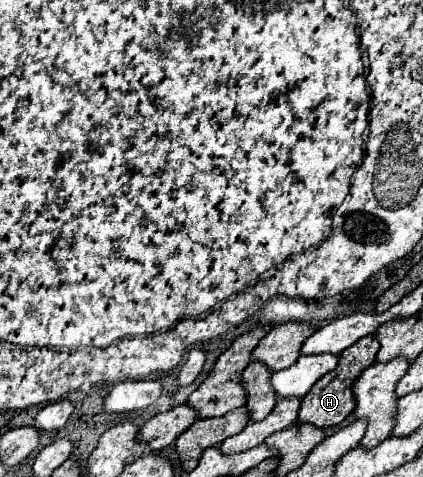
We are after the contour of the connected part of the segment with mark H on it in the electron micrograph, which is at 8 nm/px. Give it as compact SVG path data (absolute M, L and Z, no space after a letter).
M362 338L358 340L354 346L346 348L346 352L342 352L338 356L338 368L334 368L334 372L328 372L326 376L322 376L312 390L302 398L300 404L300 412L298 412L298 420L296 424L312 424L318 428L328 428L328 426L336 426L340 424L346 416L350 416L350 412L354 410L354 398L352 398L352 382L354 378L360 376L360 372L364 368L368 368L370 364L374 364L374 356L378 352L378 342L374 338Z

